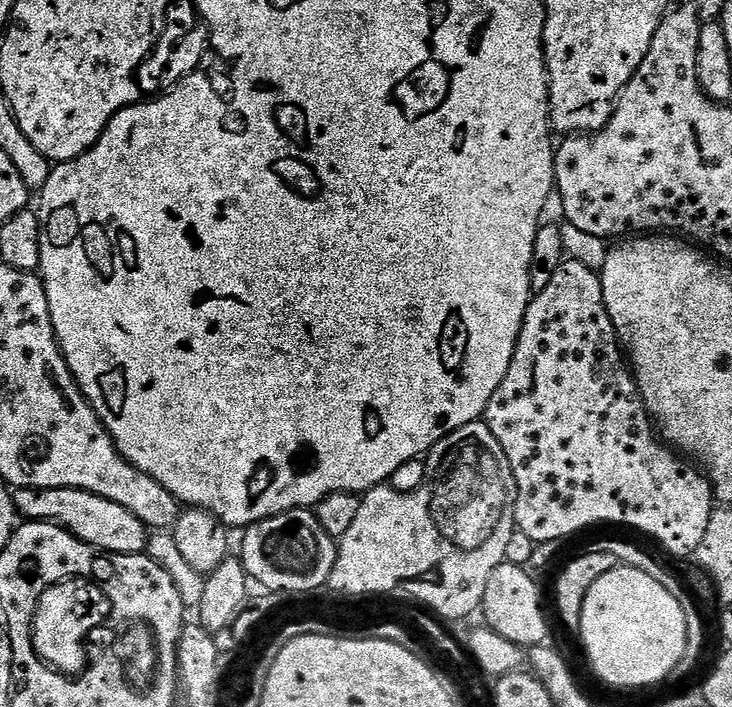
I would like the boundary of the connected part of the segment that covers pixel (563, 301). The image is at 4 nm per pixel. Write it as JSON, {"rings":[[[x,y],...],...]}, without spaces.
{"rings":[[[571,258],[565,259],[564,264],[558,266],[558,270],[554,270],[554,278],[550,278],[546,290],[533,295],[524,315],[524,324],[520,327],[520,337],[516,343],[514,358],[510,362],[510,370],[506,370],[506,378],[502,378],[502,386],[494,390],[494,398],[490,398],[488,409],[484,412],[482,420],[488,425],[490,434],[498,438],[498,446],[502,446],[510,462],[510,470],[514,470],[517,529],[522,534],[528,535],[537,546],[552,544],[555,540],[564,540],[567,536],[590,527],[591,524],[625,524],[628,528],[637,528],[638,531],[653,536],[672,556],[691,557],[698,550],[702,537],[706,535],[706,526],[710,526],[710,518],[714,511],[712,482],[699,467],[685,462],[671,447],[665,446],[658,439],[654,431],[654,421],[648,415],[648,408],[644,404],[640,387],[636,385],[636,377],[632,374],[629,361],[622,351],[622,345],[617,340],[616,331],[610,322],[610,314],[604,305],[602,282],[597,269],[582,266],[582,262]]]}

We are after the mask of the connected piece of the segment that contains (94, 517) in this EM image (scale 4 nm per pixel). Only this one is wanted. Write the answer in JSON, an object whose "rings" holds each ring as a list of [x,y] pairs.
{"rings":[[[17,488],[14,499],[16,511],[25,521],[55,522],[91,548],[114,554],[141,554],[147,549],[150,529],[138,522],[130,510],[118,506],[118,502],[110,502],[110,498],[102,498],[77,488]]]}

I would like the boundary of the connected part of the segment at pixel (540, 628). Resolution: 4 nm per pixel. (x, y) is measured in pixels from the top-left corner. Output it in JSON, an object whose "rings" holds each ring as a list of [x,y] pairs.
{"rings":[[[510,563],[499,564],[486,582],[486,594],[482,605],[483,623],[492,628],[506,642],[514,642],[525,650],[543,645],[548,636],[548,620],[544,617],[544,600],[540,588],[528,568],[519,568]]]}

